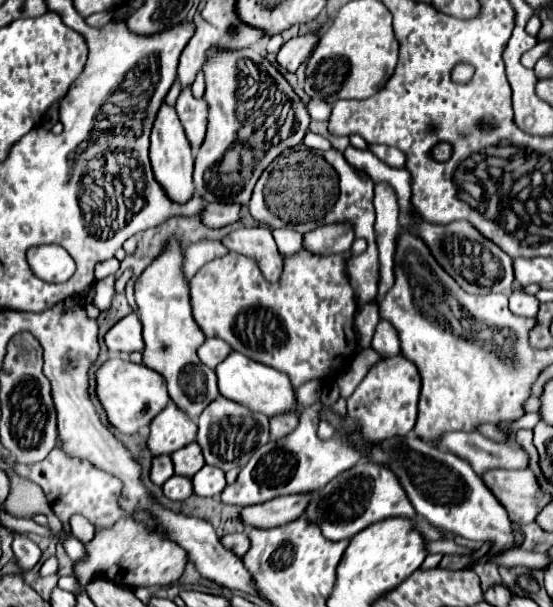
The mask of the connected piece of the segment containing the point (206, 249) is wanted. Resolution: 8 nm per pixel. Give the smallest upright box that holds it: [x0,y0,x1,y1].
[183,240,227,280]

